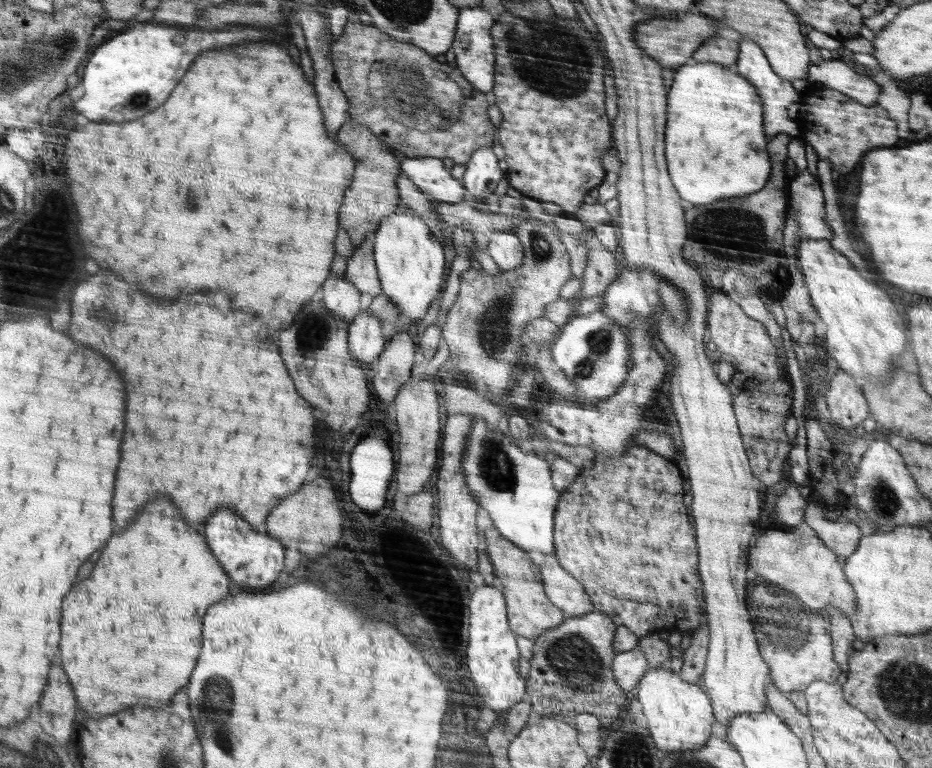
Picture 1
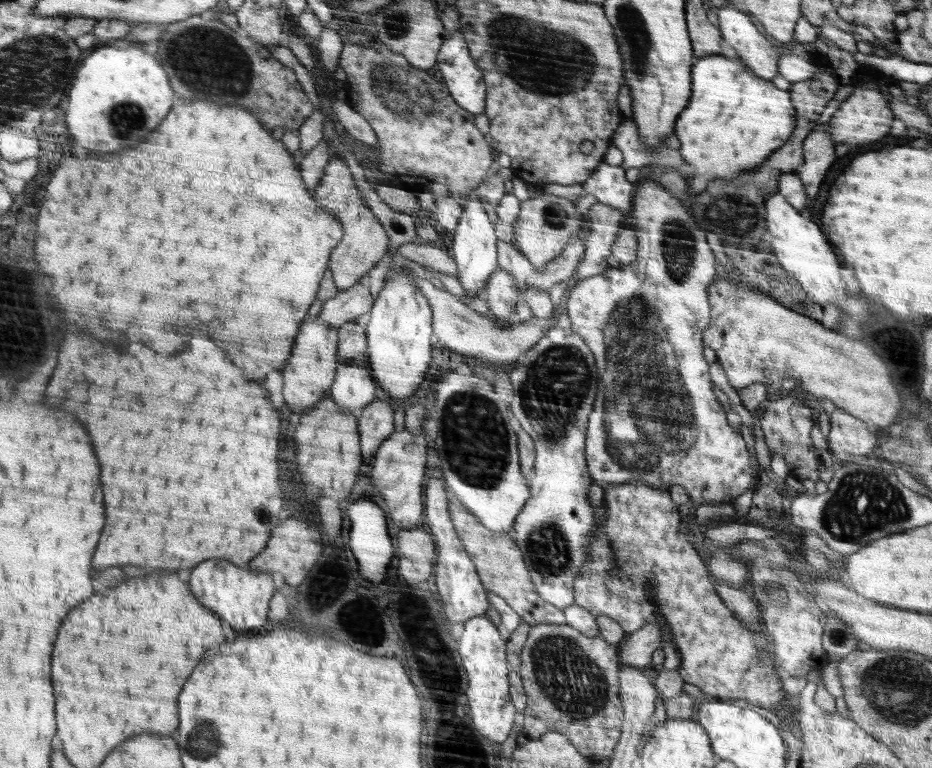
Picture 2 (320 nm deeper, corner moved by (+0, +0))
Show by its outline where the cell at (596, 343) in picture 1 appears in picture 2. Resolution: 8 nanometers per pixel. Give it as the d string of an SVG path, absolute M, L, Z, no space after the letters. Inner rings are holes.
M554 327L546 336L529 348L518 362L509 369L509 378L514 390L511 410L516 416L518 428L530 430L536 442L536 466L533 477L528 481L532 491L524 510L514 524L514 542L523 551L526 565L533 575L534 587L550 605L564 610L574 605L576 591L574 582L581 573L581 566L587 561L587 546L591 544L594 526L592 506L588 500L590 490L587 454L584 454L584 438L588 438L589 414L598 394L598 368L594 354L584 340L572 328Z

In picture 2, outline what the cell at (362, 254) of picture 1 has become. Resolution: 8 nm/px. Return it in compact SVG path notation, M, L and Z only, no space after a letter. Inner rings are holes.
M367 275L361 278L357 285L338 291L336 297L326 300L323 304L321 312L317 315L320 321L340 328L362 314L369 313L376 301L371 296L369 286Z

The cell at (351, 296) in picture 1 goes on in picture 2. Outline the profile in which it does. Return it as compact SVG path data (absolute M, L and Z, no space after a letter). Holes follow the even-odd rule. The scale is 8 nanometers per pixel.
M318 316L307 318L300 326L294 340L290 359L287 361L283 378L283 397L290 412L302 414L314 408L329 392L339 366L337 359L338 329L320 321Z

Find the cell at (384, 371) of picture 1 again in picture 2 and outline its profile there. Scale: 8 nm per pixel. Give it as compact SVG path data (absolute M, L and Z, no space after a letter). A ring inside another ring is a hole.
M376 398L368 407L364 407L360 413L361 425L361 454L365 457L366 466L372 465L375 452L382 442L386 441L395 432L394 410L391 404L384 399Z

